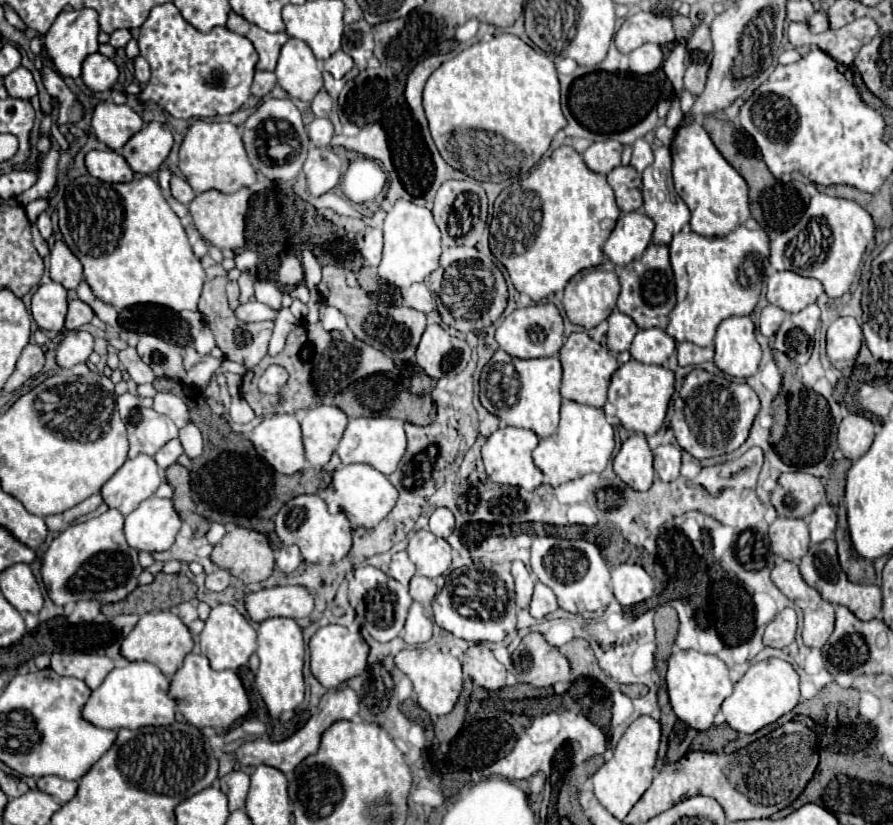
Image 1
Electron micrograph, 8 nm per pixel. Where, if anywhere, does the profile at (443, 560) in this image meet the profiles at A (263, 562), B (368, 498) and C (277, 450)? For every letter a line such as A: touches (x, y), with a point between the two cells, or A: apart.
A: apart
B: apart
C: apart

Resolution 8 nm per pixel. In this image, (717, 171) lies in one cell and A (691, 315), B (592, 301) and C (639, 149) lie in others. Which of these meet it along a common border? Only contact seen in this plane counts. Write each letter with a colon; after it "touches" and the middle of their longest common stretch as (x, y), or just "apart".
A: touches (715, 236)
B: apart
C: apart

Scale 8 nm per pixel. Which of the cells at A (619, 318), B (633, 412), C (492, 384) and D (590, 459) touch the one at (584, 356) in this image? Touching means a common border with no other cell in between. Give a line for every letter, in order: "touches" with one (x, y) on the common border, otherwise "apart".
A: touches (609, 349)
B: touches (610, 379)
C: touches (562, 377)
D: touches (583, 404)

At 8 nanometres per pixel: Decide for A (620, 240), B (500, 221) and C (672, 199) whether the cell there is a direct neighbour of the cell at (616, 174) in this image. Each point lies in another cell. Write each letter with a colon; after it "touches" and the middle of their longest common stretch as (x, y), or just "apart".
A: touches (631, 211)
B: touches (614, 196)
C: touches (641, 191)

